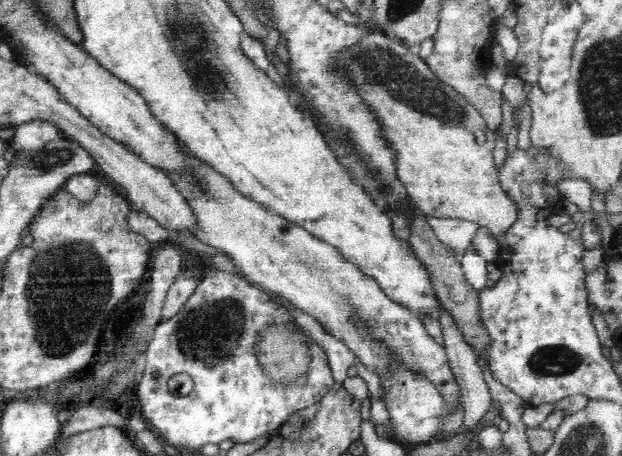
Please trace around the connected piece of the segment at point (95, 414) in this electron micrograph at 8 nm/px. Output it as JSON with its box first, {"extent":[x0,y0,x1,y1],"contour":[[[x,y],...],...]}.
{"extent":[59,405,128,438],"contour":[[[83,405],[73,410],[71,417],[60,425],[59,438],[67,438],[90,429],[114,425],[125,427],[128,419],[123,418],[114,407],[101,407],[99,405]]]}

